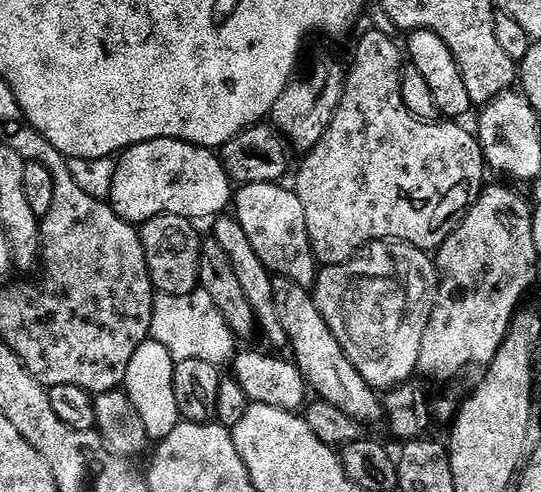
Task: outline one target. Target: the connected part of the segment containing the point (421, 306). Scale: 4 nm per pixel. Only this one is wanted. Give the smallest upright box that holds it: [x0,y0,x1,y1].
[311,240,438,390]

